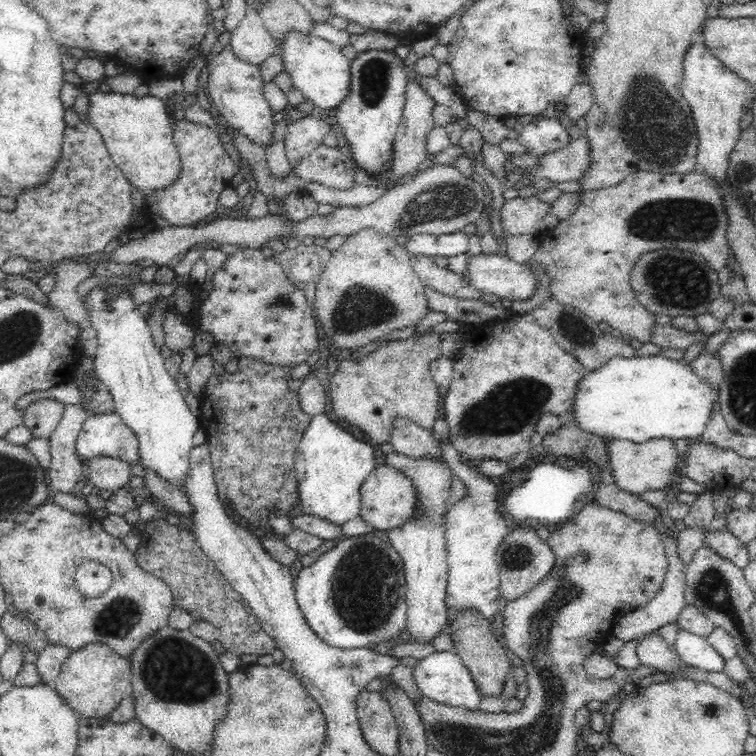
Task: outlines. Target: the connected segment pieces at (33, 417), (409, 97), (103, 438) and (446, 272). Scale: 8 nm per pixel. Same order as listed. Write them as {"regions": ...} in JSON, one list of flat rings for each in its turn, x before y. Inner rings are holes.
{"regions":[[[40,398,34,402,31,402,23,411,23,426,26,429,30,430,32,437,38,439,49,439,52,435,52,432,55,432,55,429,60,423,60,419,64,414,65,404,57,401,52,398]],[[412,77,409,79,409,84,407,85,405,93,406,103,404,105,404,110,402,110,402,120,400,120,400,126,398,127,398,130,396,130,395,137,393,138,394,142,391,167,389,173,387,174,387,179,385,181,380,181,380,179,372,179,366,171,359,169,359,171,354,174,355,183,383,189,392,188,396,185,399,178,414,173,416,167,426,158,427,136,436,126,433,121,433,108,436,103,426,94,417,81,414,81]],[[104,412,104,414,89,413,87,419,84,420,85,424,81,429,80,435,76,440,76,455,77,457,92,461,99,457,107,457,112,459,119,459,129,465,144,466,140,463,140,453,138,453,138,439,124,424,120,415,115,412]],[[410,255,410,264,421,283,444,296,455,296,464,300,481,300,483,292,468,285,462,274,454,273,446,267,440,268,433,257]]]}

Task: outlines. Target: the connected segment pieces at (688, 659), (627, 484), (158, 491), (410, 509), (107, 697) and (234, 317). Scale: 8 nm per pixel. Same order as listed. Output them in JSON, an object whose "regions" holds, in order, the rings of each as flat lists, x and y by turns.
{"regions":[[[680,629,674,648,682,662,690,667,696,667,713,673,723,671,726,660,710,646,710,643,704,637,698,636,686,629]],[[614,439,608,444,608,462,618,489,639,496,644,492,662,490,678,474,678,452,671,439,653,439,643,444]],[[146,469,146,475,144,477,145,487,152,495,154,500,157,500,161,505,167,506,176,513,183,514,190,518,190,514,193,513,192,504,187,500,182,489,178,489,174,484,166,482,162,477,158,477,154,471]],[[389,465,378,466,363,480,360,488,361,508,359,516,377,533,402,526,416,514,416,504,418,504,416,492,418,490,412,479,406,477,400,470]],[[90,643,78,650,71,651,64,660,60,674,55,678,53,687,78,716,104,719,122,702,125,695,131,694,131,664,128,658,116,654,108,645]],[[237,249,216,270,212,284,212,291,207,298,201,300,196,297,193,304,198,318,197,335,209,332,216,344,224,344,237,358,249,356,263,360,266,364,280,366,302,364,314,350,320,350,322,332,314,310,308,306,303,291,291,282,282,265,273,256,267,256,261,249]]]}

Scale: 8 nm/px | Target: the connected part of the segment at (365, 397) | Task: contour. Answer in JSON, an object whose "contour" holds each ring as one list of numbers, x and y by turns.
{"contour":[[415,333,407,339,388,341,371,352,361,361,353,360,353,351,338,366,336,374,329,380,330,404,339,420,344,420,355,429,362,430,372,446,382,445,389,441,394,430,394,421,400,417,410,419,425,430,432,431,438,414,438,387,429,371,432,361,441,356,440,333,425,333,419,337]]}

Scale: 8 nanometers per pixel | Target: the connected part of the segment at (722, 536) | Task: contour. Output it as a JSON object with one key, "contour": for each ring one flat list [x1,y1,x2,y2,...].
{"contour":[[706,530,704,544,710,550,718,553,718,556,726,558,740,569,746,568,750,562,746,544,740,542,729,530]]}

